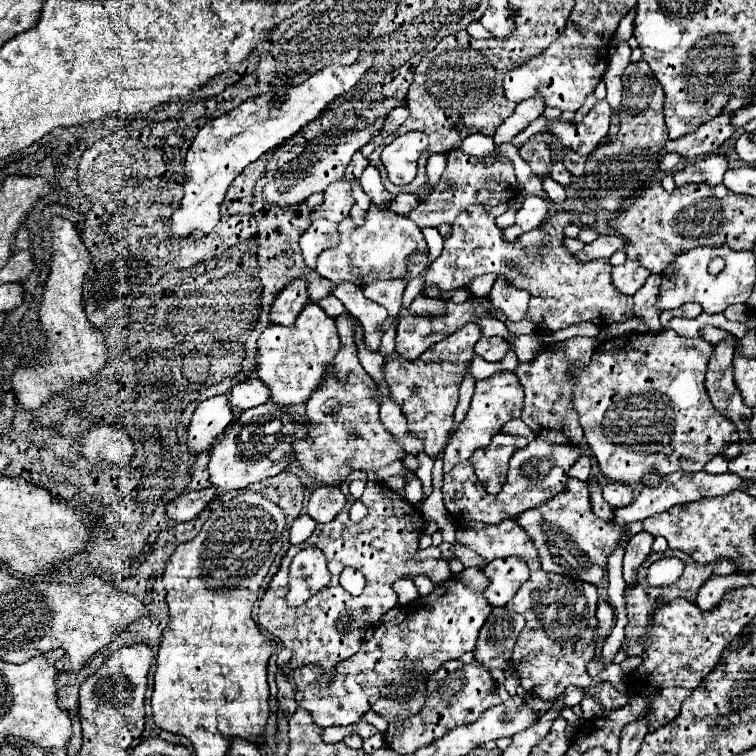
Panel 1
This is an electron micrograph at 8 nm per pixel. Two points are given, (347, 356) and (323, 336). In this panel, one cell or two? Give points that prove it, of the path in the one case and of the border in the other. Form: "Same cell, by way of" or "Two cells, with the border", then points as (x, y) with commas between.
Two cells, with the border (311, 397), (322, 388), (324, 381), (329, 375), (330, 367), (332, 367), (332, 361), (337, 357), (337, 352), (340, 350), (340, 340), (334, 318)

